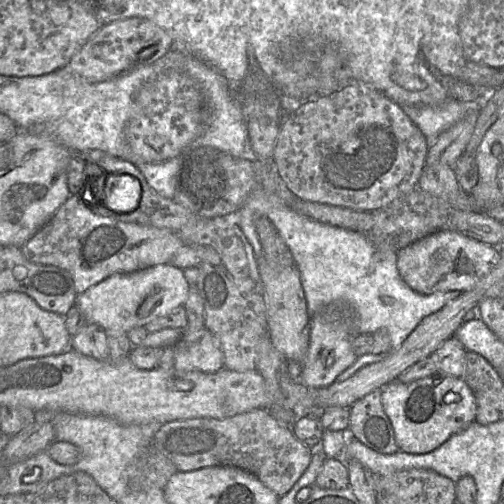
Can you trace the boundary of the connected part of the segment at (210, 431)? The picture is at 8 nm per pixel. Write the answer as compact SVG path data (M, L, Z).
M265 409L225 419L192 418L167 422L153 435L152 445L169 458L178 471L232 466L252 473L279 497L303 475L313 456L313 449L298 441L291 428L280 425Z

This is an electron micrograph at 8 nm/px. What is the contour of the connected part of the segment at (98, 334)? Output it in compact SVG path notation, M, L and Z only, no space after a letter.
M85 323L70 337L70 348L97 360L108 359L106 332L97 324Z

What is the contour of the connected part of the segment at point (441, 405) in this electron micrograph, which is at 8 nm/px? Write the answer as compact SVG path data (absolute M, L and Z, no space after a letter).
M434 373L404 384L394 380L381 389L381 403L392 425L399 451L425 454L476 421L476 399L461 377Z

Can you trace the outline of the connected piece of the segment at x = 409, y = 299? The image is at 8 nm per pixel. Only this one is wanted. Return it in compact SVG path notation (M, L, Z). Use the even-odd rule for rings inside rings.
M256 158L253 164L258 188L251 197L266 198L270 202L263 212L252 216L252 222L256 227L258 218L266 218L278 231L299 271L310 318L323 311L339 314L347 321L352 337L385 329L392 350L395 350L425 317L442 309L460 293L447 291L422 295L413 291L399 274L398 251L377 247L362 233L326 225L298 214L290 205L299 197L279 176L274 161Z

